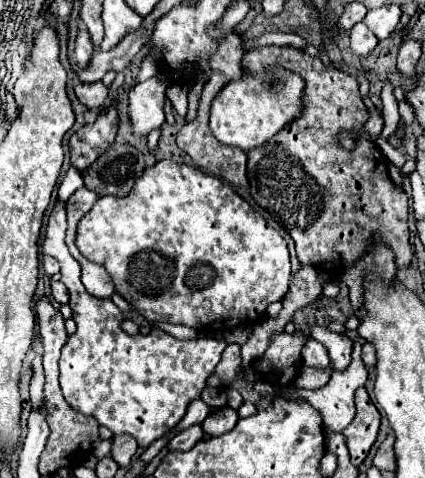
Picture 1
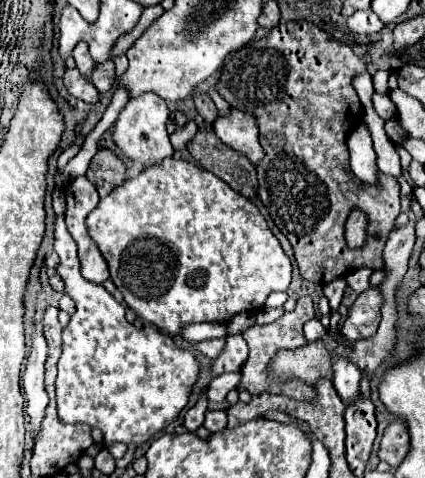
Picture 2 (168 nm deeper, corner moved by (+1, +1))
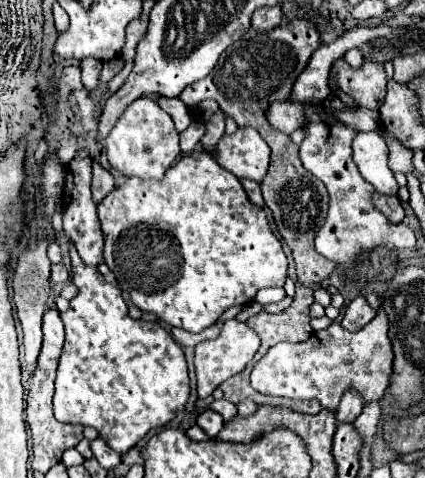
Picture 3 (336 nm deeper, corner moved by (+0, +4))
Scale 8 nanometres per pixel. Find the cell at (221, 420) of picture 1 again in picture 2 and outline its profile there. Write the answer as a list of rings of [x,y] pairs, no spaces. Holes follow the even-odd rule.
[[[209,410],[205,414],[205,422],[203,426],[209,430],[209,432],[221,432],[225,426],[227,426],[227,412],[223,410]]]

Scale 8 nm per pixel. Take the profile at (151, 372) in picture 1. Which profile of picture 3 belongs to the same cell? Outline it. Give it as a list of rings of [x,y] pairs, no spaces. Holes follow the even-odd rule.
[[[70,241],[70,261],[72,261],[72,283],[78,287],[78,295],[70,301],[70,309],[62,313],[66,327],[66,343],[58,363],[56,375],[56,395],[54,395],[54,417],[62,423],[80,423],[94,427],[110,449],[124,455],[128,449],[136,447],[144,435],[152,429],[168,425],[184,405],[190,395],[186,357],[172,335],[150,321],[134,321],[128,315],[128,307],[120,295],[120,289],[110,285],[94,267],[86,267]]]

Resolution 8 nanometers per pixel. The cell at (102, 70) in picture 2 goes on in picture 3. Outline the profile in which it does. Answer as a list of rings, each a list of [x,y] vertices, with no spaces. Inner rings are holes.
[[[118,57],[118,59],[112,59],[112,61],[104,61],[102,63],[102,71],[100,71],[100,83],[108,83],[114,75],[118,75],[124,67],[124,61]]]

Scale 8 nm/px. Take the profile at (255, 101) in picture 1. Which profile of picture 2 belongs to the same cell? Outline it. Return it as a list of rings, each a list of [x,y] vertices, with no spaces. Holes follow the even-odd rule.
[[[233,108],[229,116],[219,116],[213,128],[223,144],[245,154],[251,164],[257,164],[263,158],[263,148],[257,138],[259,128],[251,114]]]

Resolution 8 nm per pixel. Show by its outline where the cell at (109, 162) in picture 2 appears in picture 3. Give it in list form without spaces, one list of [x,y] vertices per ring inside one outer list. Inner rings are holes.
[[[94,161],[92,163],[92,195],[94,195],[94,201],[98,203],[112,189],[114,189],[114,177],[112,177],[112,173],[108,169],[104,169],[98,161]]]

